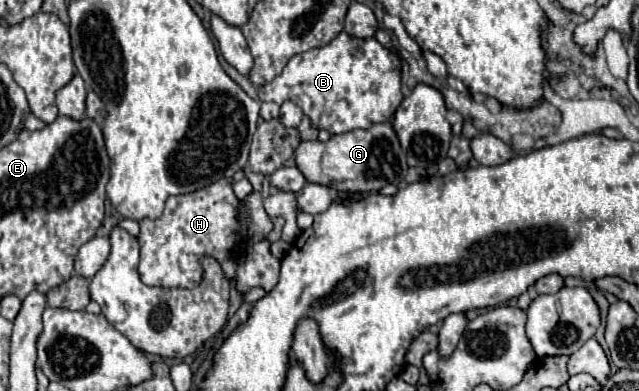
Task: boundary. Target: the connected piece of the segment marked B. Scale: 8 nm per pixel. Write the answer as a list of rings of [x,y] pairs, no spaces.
[[[341,32],[333,42],[293,56],[285,70],[277,78],[273,78],[273,82],[261,86],[259,98],[271,100],[275,104],[283,104],[285,100],[295,102],[303,110],[303,114],[311,118],[313,126],[323,128],[329,134],[343,134],[355,128],[369,128],[375,122],[387,122],[403,100],[401,60],[395,52],[381,46],[375,38],[353,38],[347,32]]]

